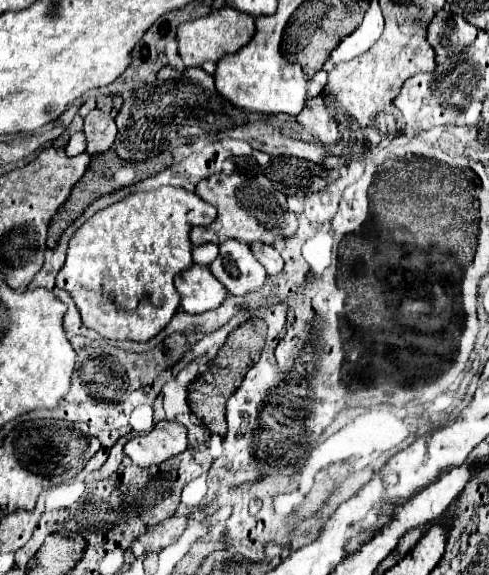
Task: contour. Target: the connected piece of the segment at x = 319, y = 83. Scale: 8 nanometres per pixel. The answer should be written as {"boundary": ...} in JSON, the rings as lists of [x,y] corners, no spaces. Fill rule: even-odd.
{"boundary":[[[321,70],[321,72],[315,74],[315,78],[309,82],[309,96],[317,96],[317,94],[321,92],[321,88],[325,86],[325,82],[327,82],[327,72]]]}

